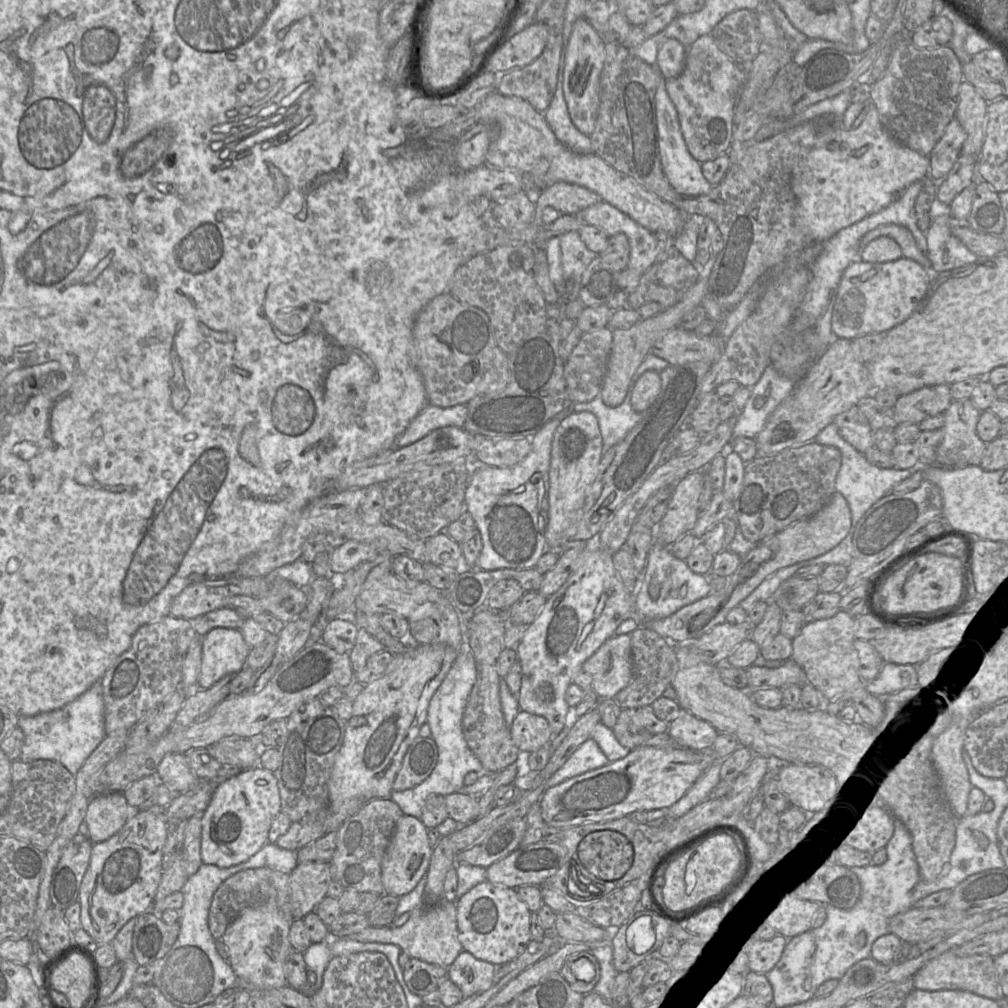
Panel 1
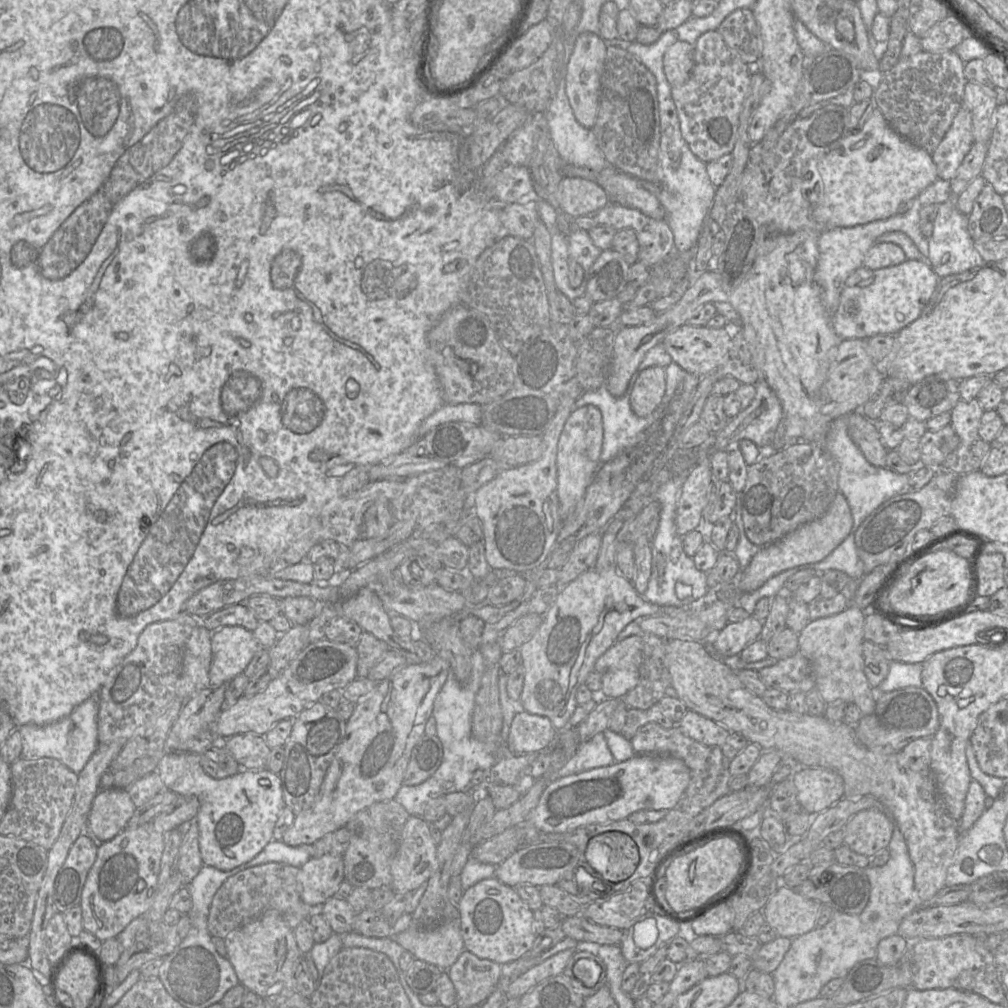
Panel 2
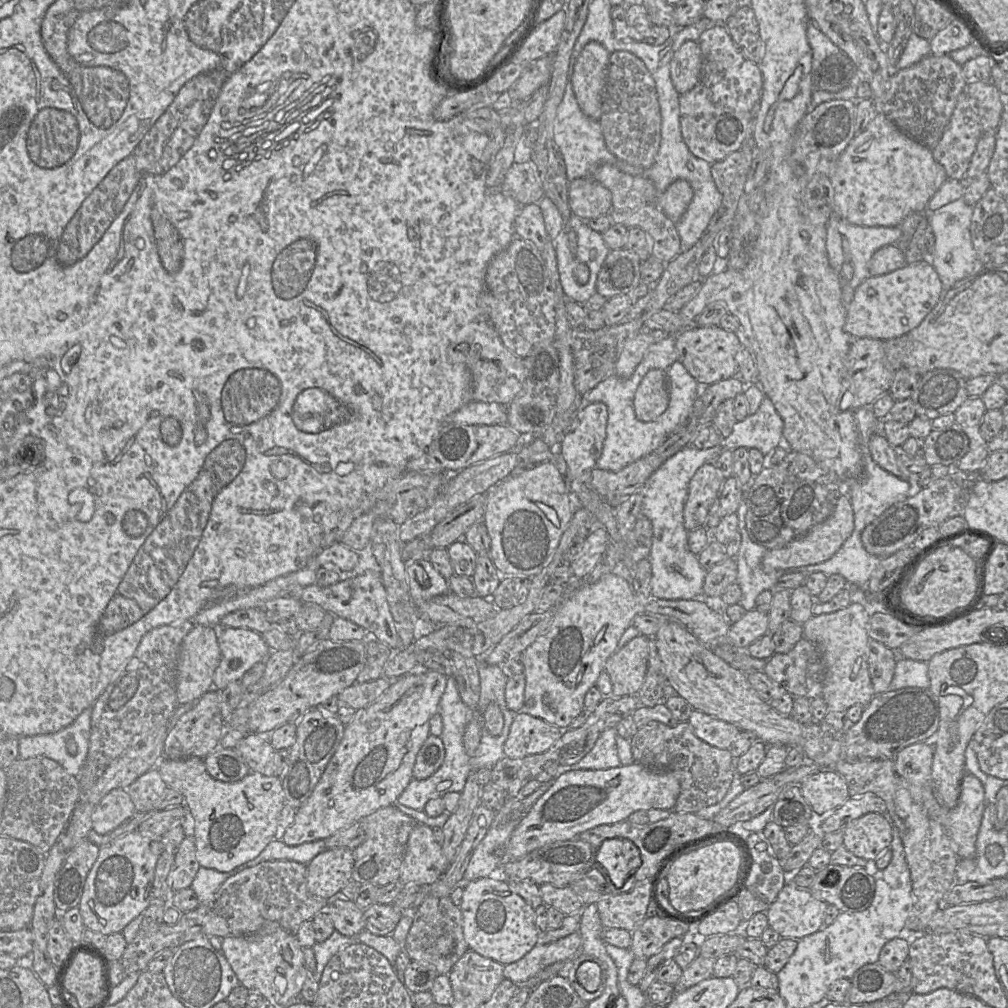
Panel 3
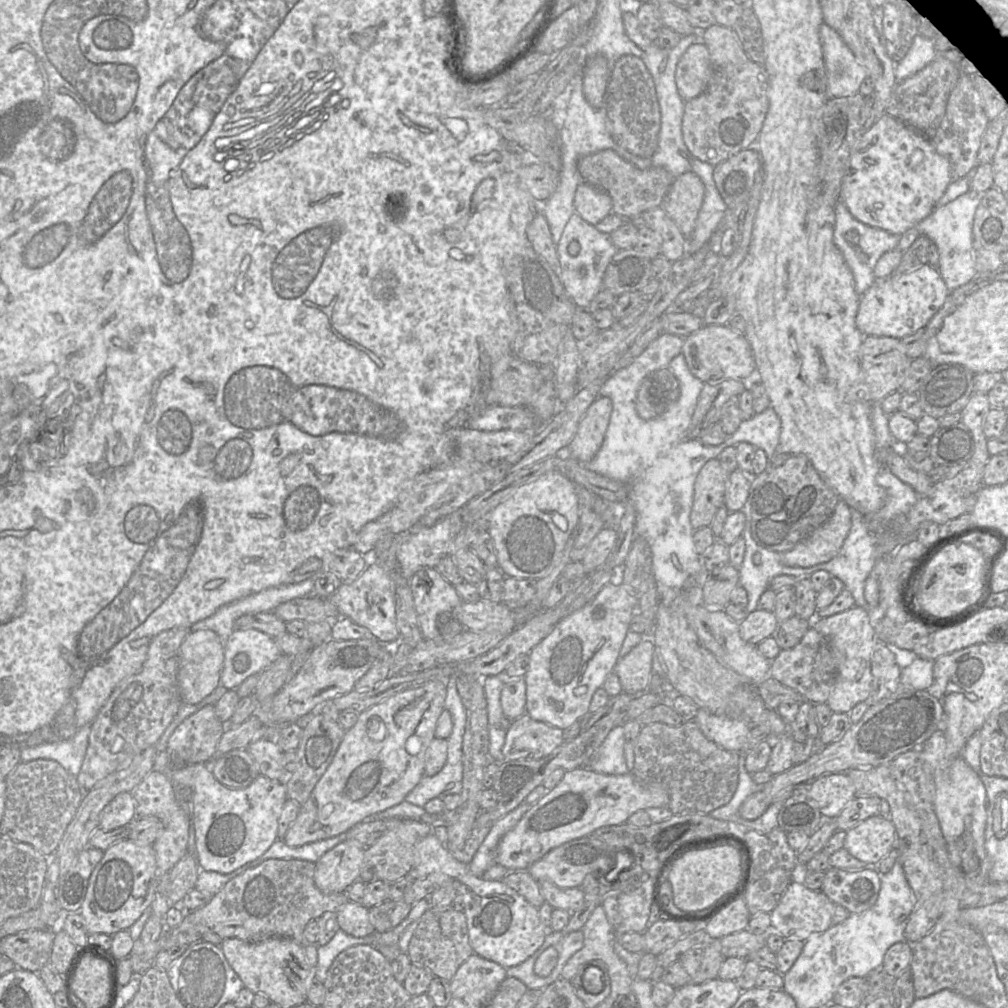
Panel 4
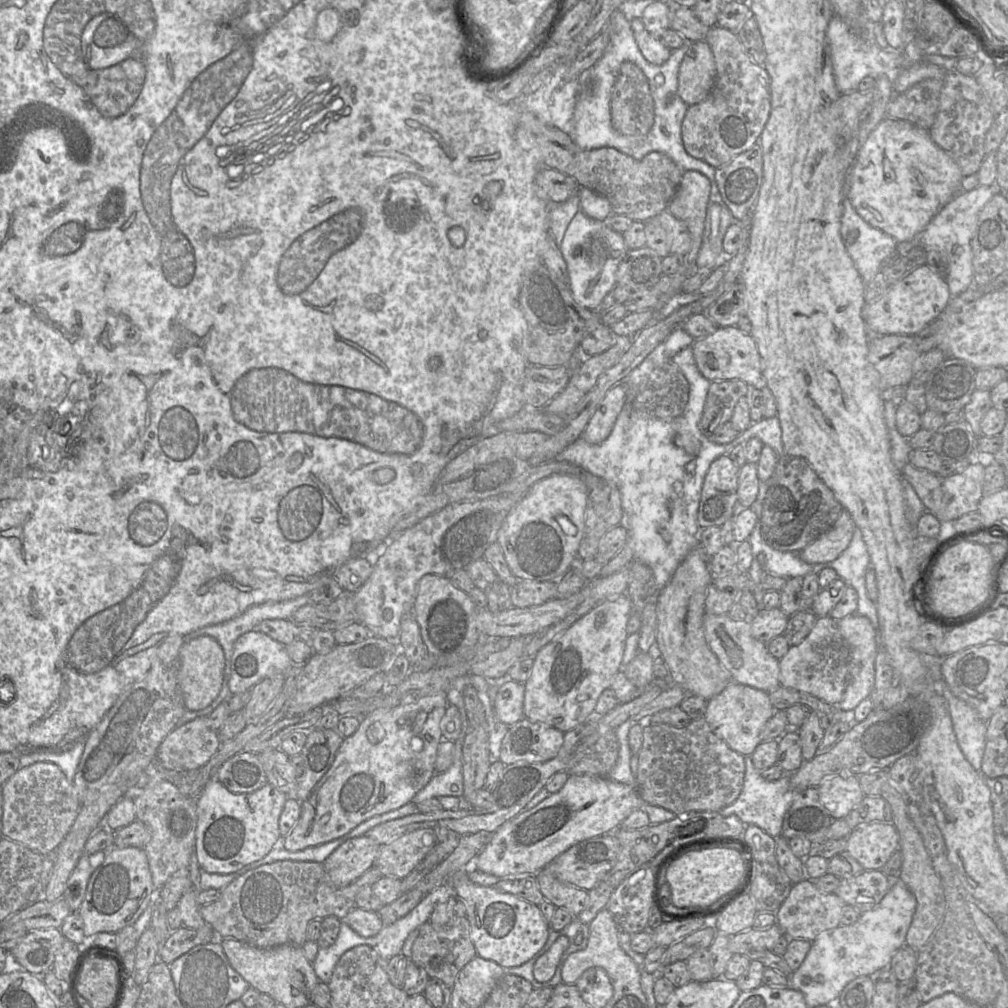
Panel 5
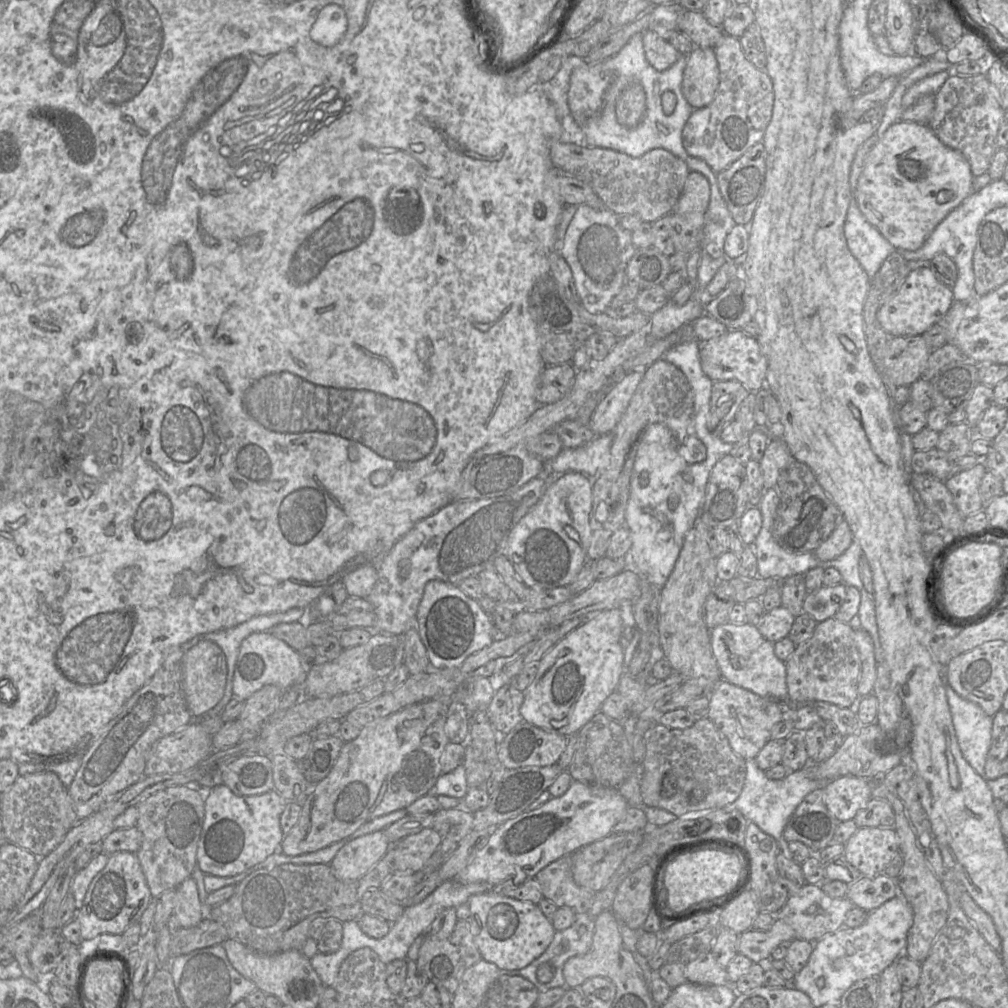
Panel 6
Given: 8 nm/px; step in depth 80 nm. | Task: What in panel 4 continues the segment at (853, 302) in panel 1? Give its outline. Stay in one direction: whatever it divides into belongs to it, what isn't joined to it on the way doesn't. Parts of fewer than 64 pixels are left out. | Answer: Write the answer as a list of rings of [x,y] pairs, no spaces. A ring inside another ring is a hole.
[[[929,264],[901,275],[876,279],[860,296],[856,326],[864,336],[901,339],[924,328],[943,306],[949,290],[937,268]]]

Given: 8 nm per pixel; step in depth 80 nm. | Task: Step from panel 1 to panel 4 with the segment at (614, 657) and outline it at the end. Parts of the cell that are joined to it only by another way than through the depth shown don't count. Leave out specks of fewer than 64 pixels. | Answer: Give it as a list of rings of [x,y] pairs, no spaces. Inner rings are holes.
[[[645,637],[627,655],[619,658],[613,672],[618,676],[622,691],[628,694],[649,691],[654,643]]]

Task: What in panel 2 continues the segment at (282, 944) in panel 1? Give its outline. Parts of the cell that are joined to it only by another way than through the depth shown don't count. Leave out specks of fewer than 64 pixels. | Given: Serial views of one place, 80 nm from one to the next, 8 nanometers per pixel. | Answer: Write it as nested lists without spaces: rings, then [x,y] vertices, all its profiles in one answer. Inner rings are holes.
[[[268,910],[260,917],[231,931],[224,938],[227,958],[239,983],[260,998],[273,1001],[290,996],[294,991],[295,970],[302,958],[291,929],[276,910]]]

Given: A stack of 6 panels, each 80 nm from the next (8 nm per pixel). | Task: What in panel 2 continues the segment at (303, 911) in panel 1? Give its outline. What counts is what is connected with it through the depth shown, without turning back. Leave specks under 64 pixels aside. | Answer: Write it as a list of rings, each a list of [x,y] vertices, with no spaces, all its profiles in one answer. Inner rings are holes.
[[[325,854],[309,859],[297,875],[302,901],[314,908],[334,897],[344,880],[342,856]]]

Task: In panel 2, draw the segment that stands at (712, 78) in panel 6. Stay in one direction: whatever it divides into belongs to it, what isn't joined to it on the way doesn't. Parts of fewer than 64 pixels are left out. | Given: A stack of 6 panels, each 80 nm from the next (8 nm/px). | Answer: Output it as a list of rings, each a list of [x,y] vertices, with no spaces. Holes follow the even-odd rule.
[[[676,41],[667,49],[663,69],[671,87],[680,87],[688,81],[694,66],[693,55],[694,46],[684,41]]]

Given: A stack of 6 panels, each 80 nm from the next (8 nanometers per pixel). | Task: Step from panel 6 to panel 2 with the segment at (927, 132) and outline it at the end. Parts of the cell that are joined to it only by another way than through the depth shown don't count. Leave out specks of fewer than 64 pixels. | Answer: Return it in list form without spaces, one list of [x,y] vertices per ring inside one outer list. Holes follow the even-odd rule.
[[[875,107],[863,128],[845,137],[818,165],[823,182],[813,216],[823,230],[851,227],[903,213],[937,176],[931,154],[901,137]]]

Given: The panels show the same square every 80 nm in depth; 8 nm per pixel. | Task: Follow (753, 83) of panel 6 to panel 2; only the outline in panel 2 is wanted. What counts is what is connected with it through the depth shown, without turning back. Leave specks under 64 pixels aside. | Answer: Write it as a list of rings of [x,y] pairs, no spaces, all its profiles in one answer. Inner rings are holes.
[[[717,30],[708,31],[697,39],[694,45],[693,60],[694,66],[688,81],[680,87],[672,87],[671,94],[678,113],[683,139],[699,160],[708,163],[731,153],[734,148],[740,111],[749,89],[752,68],[753,71],[757,71],[757,63],[753,66],[744,63],[737,53],[728,48]]]

